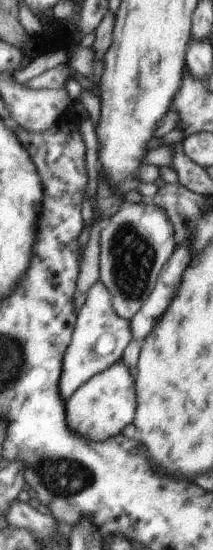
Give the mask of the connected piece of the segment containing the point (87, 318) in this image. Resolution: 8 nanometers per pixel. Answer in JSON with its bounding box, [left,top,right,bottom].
[59,279,133,399]

